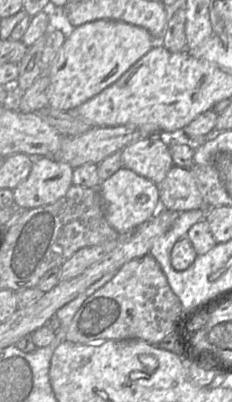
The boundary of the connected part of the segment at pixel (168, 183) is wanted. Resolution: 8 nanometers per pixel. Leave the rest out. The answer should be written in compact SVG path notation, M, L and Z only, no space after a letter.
M173 166L158 184L160 208L185 212L206 208L203 196L190 169Z

